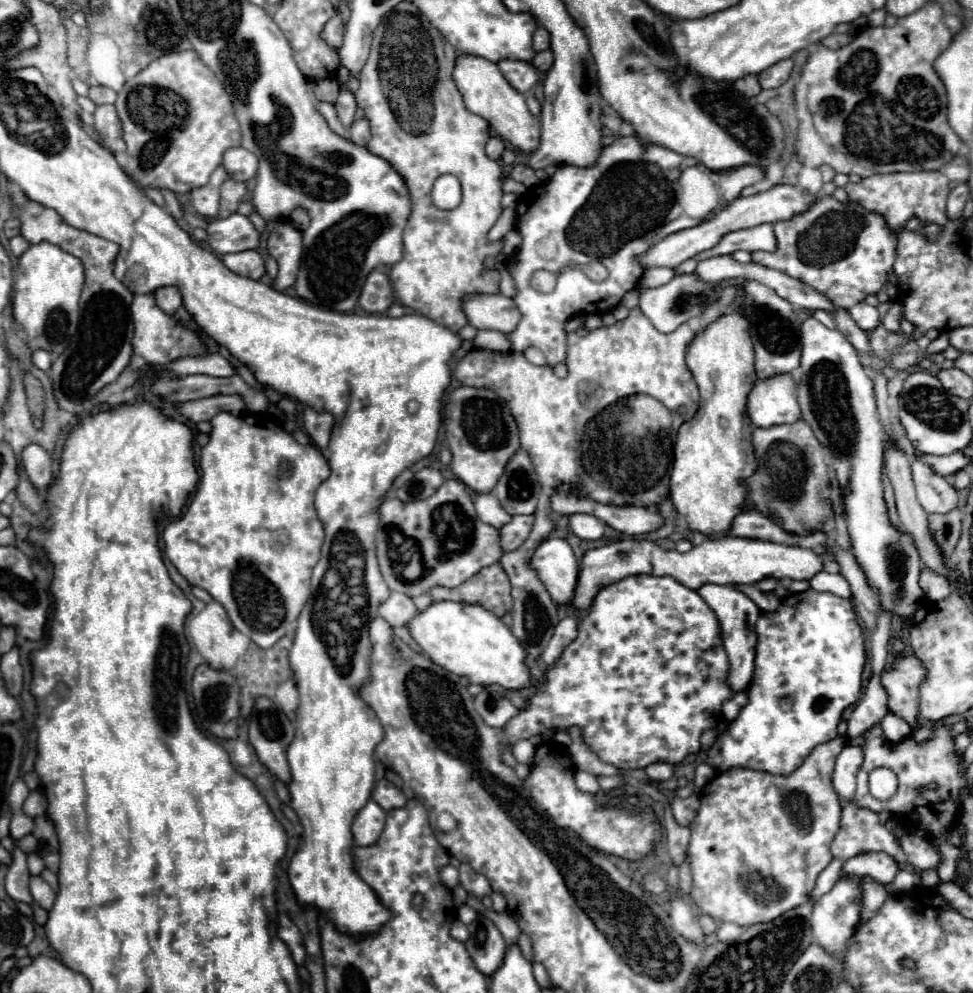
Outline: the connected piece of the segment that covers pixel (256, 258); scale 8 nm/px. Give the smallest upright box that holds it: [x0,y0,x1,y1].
[221,250,265,280]

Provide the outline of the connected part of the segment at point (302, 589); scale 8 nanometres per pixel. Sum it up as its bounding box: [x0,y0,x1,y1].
[163,412,331,648]

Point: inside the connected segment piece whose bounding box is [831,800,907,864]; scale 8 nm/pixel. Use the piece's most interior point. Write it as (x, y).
(860, 831)

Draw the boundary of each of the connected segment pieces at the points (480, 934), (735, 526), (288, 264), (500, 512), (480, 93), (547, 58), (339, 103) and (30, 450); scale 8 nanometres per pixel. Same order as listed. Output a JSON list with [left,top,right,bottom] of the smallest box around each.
[[465,920,507,976],[729,510,799,544],[269,232,301,292],[475,492,511,530],[453,52,541,154],[531,50,553,72],[335,90,357,128],[21,444,53,490]]

